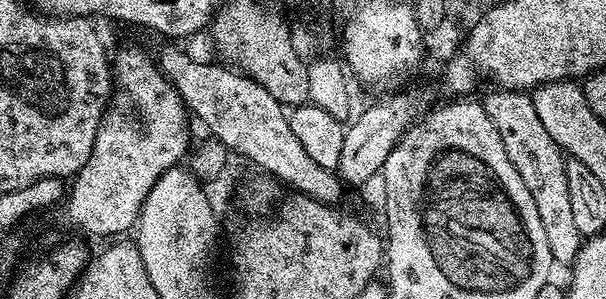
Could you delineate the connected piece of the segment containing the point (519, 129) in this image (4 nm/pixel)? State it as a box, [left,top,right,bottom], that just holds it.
[481,90,585,266]

